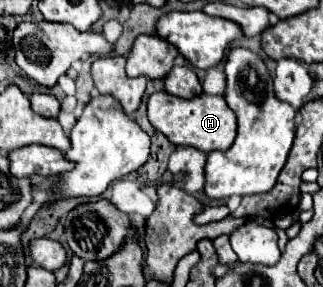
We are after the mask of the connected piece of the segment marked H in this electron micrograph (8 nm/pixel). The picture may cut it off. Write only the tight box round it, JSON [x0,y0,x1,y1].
[148,92,236,154]

